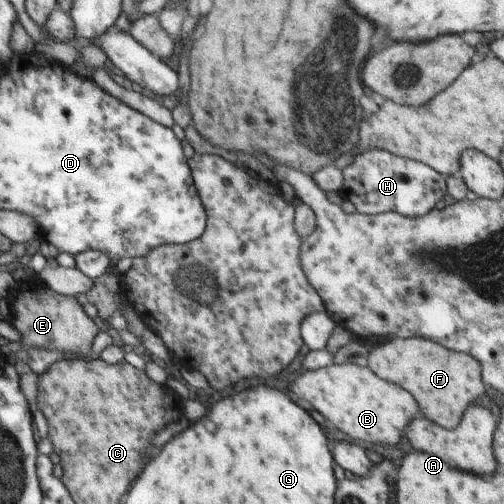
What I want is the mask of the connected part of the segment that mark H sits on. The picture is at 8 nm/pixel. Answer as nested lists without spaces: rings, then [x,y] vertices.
[[[387,149],[362,150],[354,162],[342,170],[344,184],[339,191],[342,199],[352,202],[358,213],[397,214],[420,218],[435,209],[447,194],[446,178],[419,161],[410,160],[388,152]]]

